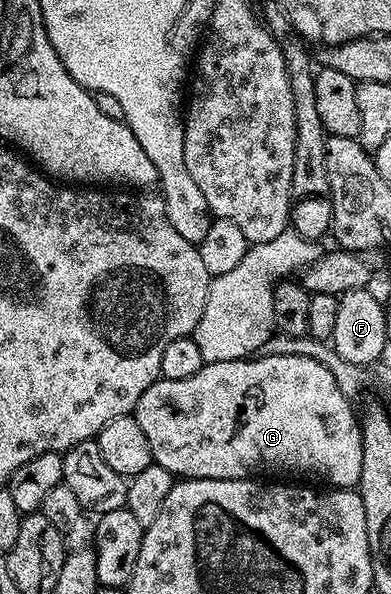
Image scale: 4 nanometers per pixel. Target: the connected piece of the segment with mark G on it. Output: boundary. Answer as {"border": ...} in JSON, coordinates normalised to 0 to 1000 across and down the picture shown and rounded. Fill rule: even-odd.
{"border":[[[765,594],[760,598],[698,598],[685,601],[680,598],[655,598],[639,604],[624,604],[616,608],[568,608],[565,611],[529,611],[522,613],[514,625],[504,625],[504,631],[483,631],[483,638],[442,638],[440,641],[419,641],[414,638],[391,643],[389,648],[376,653],[371,665],[361,665],[361,672],[350,672],[345,680],[343,702],[350,705],[350,712],[361,712],[361,726],[371,726],[371,739],[381,739],[381,759],[386,761],[386,774],[399,783],[422,786],[422,793],[448,798],[458,806],[486,806],[501,803],[504,806],[616,806],[619,803],[642,806],[655,800],[683,800],[673,796],[747,796],[747,805],[775,806],[788,796],[795,803],[829,803],[834,815],[847,820],[864,820],[870,823],[908,823],[923,806],[923,779],[928,778],[928,726],[923,721],[921,704],[913,695],[898,690],[900,677],[890,668],[877,663],[872,652],[862,652],[862,638],[852,638],[852,631],[841,625],[841,618],[831,618],[811,604],[798,601],[775,601]]]}

